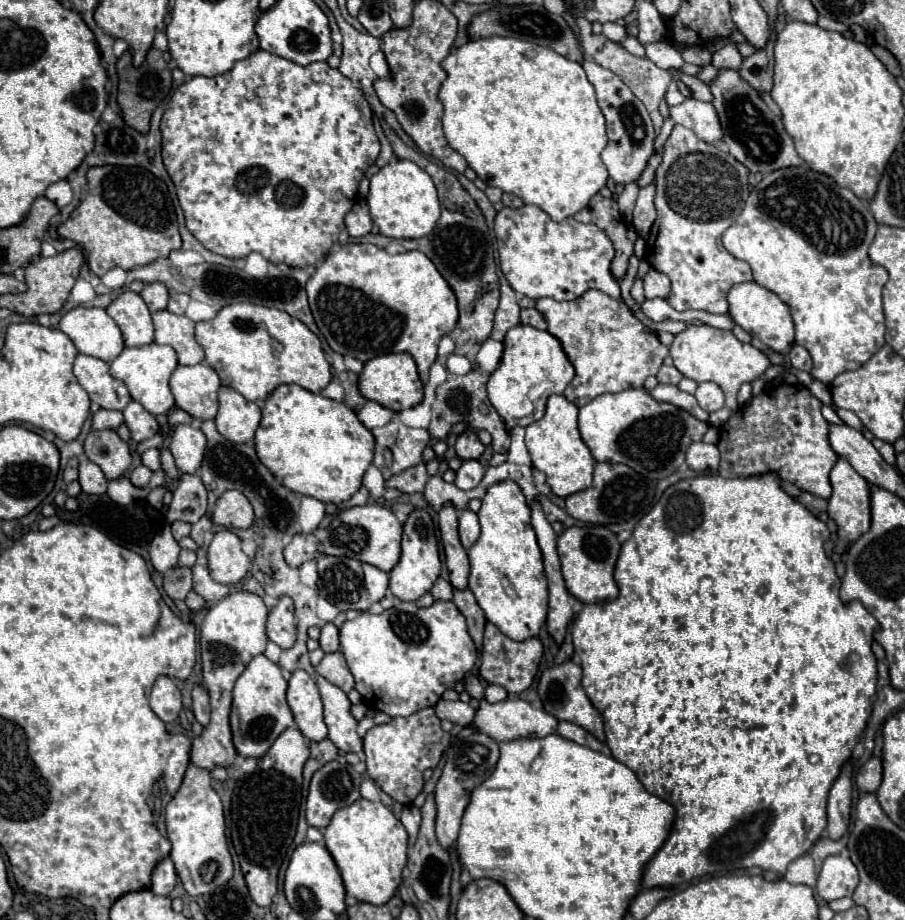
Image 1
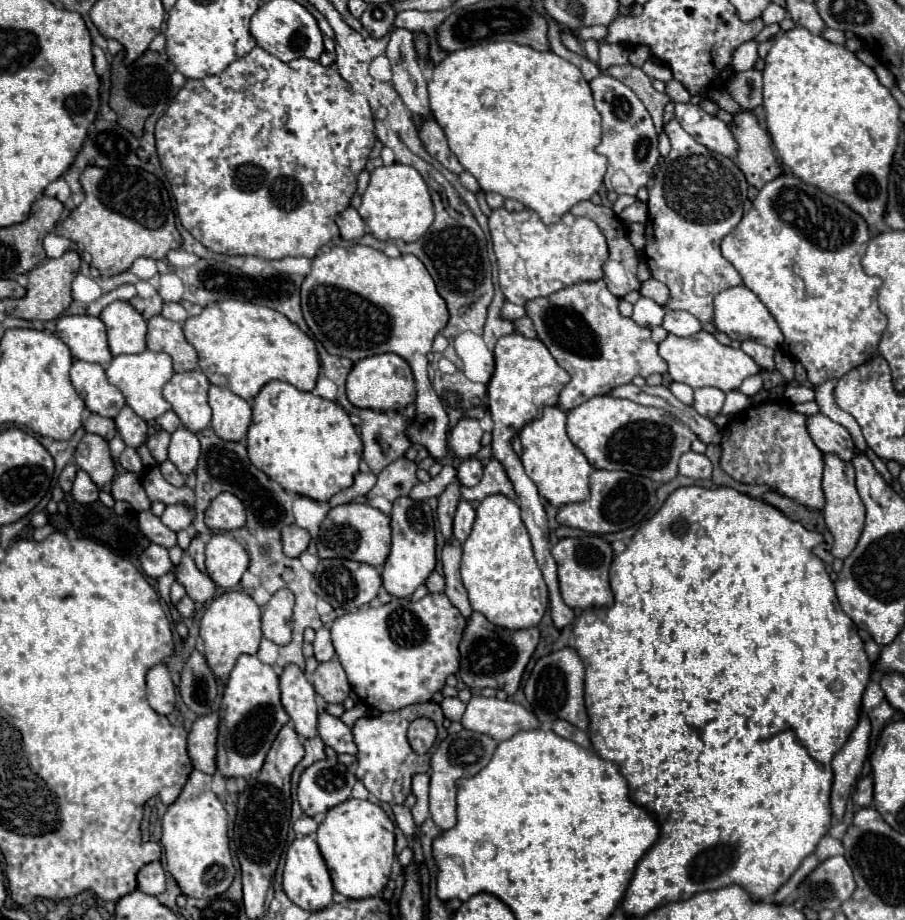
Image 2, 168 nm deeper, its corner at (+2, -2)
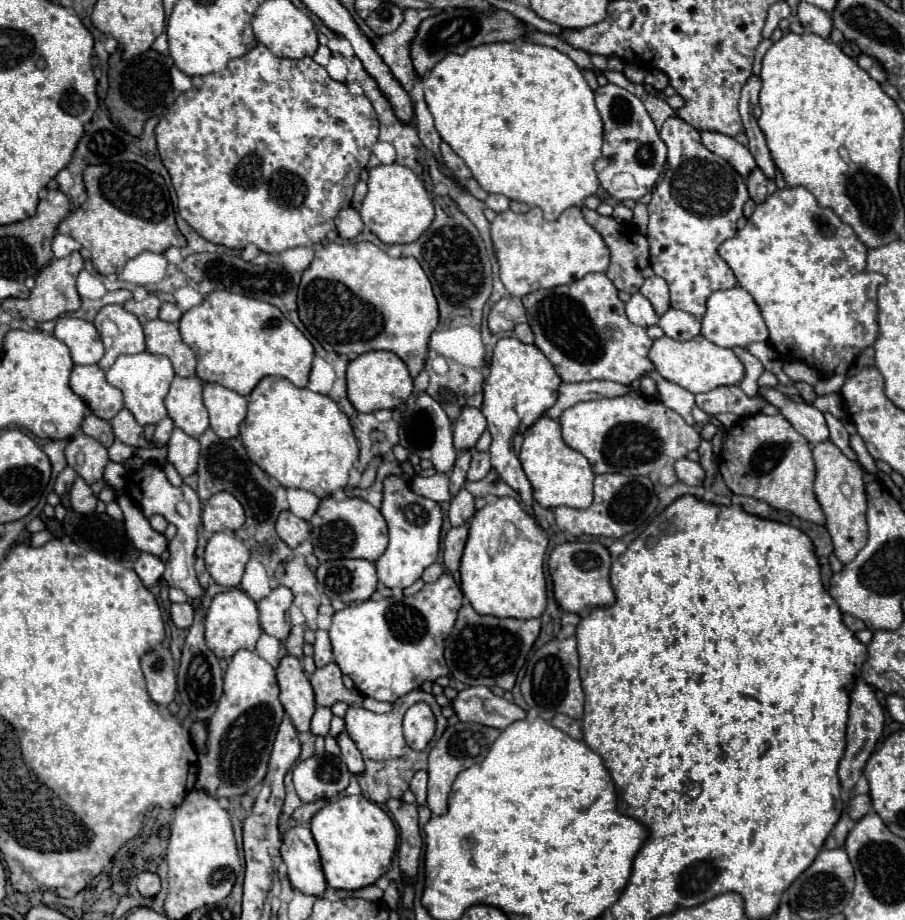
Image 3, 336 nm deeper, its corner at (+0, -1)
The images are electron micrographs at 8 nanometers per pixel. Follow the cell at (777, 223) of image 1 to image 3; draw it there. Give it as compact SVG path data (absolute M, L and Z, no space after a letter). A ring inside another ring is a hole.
M801 186L775 190L765 202L757 204L755 212L747 224L737 230L735 238L729 238L719 246L719 256L733 270L739 286L745 288L761 308L769 328L769 344L781 352L783 362L805 362L827 378L845 374L857 356L875 344L879 332L877 288L885 278L865 270L867 246L831 208L819 206L809 190Z

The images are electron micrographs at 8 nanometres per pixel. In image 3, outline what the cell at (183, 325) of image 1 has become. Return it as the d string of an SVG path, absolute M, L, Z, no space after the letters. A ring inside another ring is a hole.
M155 318L155 320L149 320L143 326L143 330L145 330L147 352L167 356L171 360L177 376L193 376L195 374L195 354L181 340L177 324Z

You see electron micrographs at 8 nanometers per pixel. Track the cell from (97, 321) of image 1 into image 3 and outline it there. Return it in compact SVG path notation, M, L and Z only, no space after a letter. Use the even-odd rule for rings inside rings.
M71 316L57 318L55 338L67 344L75 364L97 364L105 354L95 324L81 318L71 318Z

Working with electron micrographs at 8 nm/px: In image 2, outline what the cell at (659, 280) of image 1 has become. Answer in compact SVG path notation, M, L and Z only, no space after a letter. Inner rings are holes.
M653 277L641 285L639 293L641 293L643 297L653 299L653 301L655 301L657 305L661 305L661 307L665 307L665 303L667 303L667 299L669 299L669 289L667 289L667 285L663 285L661 281L657 281L657 279L653 279Z

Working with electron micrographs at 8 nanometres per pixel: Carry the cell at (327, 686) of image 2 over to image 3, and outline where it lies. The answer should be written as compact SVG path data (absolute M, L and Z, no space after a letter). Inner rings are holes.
M331 662L323 668L317 668L311 674L311 686L315 690L317 706L333 706L335 702L361 704L361 700L363 700L363 696L357 690L345 688L343 672L335 662Z

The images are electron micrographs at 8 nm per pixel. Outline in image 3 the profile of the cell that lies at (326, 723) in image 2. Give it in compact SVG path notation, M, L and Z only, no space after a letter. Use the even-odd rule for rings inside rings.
M341 732L341 734L337 736L337 744L339 744L339 748L341 748L341 754L343 754L343 758L345 758L345 762L347 762L349 770L351 770L353 774L363 772L365 762L363 762L361 752L357 750L355 742L349 738L349 734L347 734L347 732Z

